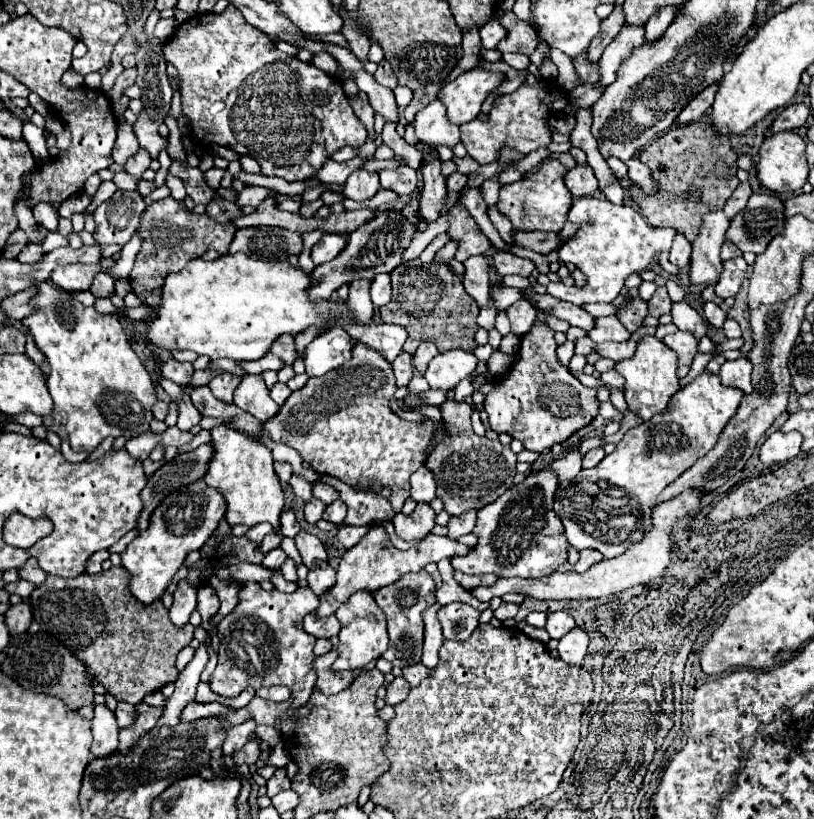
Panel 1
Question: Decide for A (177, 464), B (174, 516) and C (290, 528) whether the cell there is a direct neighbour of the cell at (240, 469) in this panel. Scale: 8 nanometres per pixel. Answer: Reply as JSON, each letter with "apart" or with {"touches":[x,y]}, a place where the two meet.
{"A":{"touches":[210,459]},"B":{"touches":[217,493]},"C":{"touches":[279,520]}}

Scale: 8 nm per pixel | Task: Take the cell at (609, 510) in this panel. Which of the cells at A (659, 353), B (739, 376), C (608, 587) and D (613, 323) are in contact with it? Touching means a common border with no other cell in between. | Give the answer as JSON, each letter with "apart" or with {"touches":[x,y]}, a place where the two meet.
{"A":{"touches":[664,409]},"B":{"touches":[730,386]},"C":{"touches":[639,540]},"D":"apart"}

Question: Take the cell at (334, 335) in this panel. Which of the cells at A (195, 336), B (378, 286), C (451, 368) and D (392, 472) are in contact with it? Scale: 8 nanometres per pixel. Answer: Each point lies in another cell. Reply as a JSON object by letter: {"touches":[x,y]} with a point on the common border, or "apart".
{"A":{"touches":[345,331]},"B":"apart","C":"apart","D":{"touches":[337,366]}}

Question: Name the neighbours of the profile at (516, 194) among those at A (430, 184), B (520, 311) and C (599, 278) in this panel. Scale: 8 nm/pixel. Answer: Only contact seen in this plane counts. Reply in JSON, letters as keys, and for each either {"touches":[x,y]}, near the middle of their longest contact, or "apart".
{"A":"apart","B":"apart","C":{"touches":[569,208]}}

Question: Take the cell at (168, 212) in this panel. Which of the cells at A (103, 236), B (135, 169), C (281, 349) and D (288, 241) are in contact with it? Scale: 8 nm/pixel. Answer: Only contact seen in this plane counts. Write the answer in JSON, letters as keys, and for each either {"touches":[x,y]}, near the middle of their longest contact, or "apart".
{"A":{"touches":[141,216]},"B":"apart","C":"apart","D":{"touches":[231,240]}}

